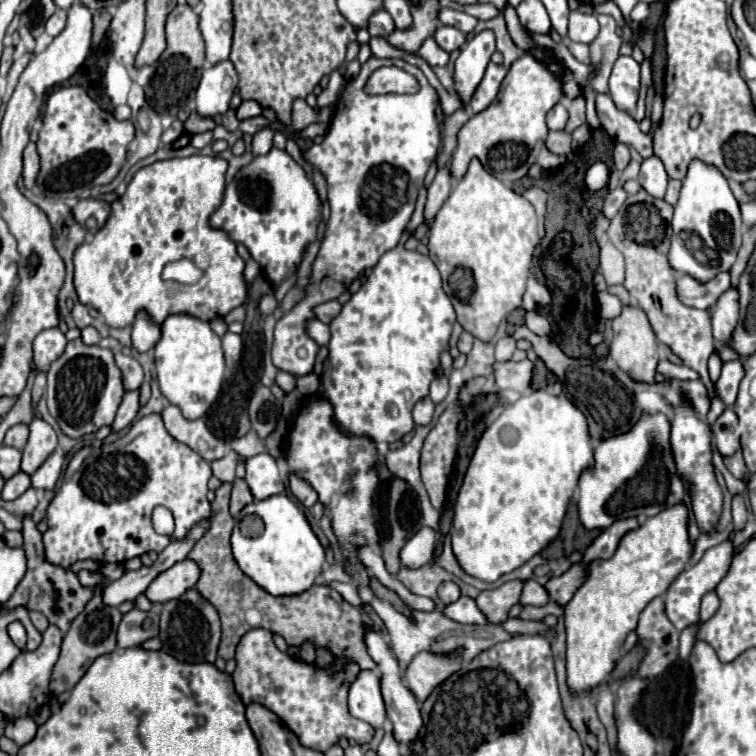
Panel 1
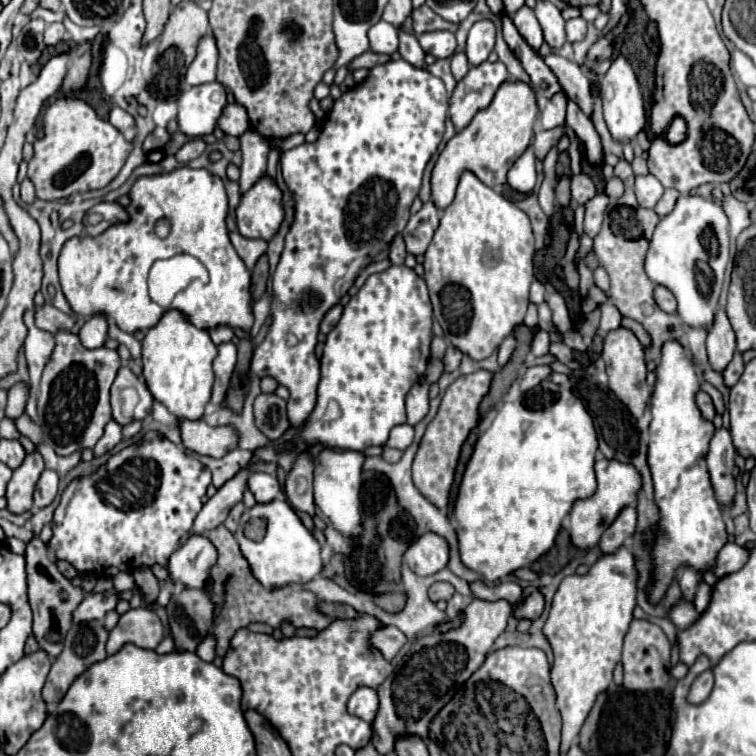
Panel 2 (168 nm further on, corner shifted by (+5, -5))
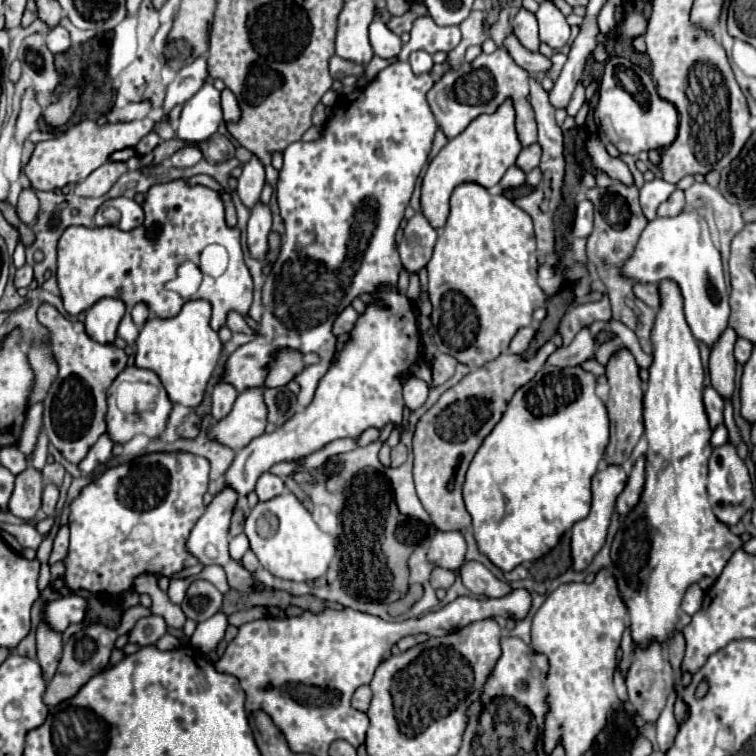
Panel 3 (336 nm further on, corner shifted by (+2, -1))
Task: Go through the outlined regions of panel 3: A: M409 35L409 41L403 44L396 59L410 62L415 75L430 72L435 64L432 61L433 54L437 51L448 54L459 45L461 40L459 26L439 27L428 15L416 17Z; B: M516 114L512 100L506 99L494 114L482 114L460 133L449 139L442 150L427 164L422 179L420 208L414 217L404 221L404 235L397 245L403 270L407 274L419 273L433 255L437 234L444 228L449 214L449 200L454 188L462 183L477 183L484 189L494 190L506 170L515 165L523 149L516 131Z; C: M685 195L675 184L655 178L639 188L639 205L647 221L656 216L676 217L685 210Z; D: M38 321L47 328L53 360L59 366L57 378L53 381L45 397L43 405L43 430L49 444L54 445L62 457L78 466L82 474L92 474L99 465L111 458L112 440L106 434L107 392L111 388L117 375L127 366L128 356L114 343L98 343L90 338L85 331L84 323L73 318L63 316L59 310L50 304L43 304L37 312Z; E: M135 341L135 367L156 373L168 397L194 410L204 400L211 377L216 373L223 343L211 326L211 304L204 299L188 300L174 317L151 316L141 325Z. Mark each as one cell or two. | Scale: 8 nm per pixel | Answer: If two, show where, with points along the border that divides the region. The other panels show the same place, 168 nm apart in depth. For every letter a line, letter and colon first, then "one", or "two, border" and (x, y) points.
A: two, border (432, 54), (421, 49), (415, 50), (407, 58), (408, 61)
B: two, border (420, 212), (427, 222), (437, 231)
C: two, border (676, 189), (657, 207), (657, 215)
D: two, border (105, 434), (102, 434), (97, 439), (77, 465)
E: one

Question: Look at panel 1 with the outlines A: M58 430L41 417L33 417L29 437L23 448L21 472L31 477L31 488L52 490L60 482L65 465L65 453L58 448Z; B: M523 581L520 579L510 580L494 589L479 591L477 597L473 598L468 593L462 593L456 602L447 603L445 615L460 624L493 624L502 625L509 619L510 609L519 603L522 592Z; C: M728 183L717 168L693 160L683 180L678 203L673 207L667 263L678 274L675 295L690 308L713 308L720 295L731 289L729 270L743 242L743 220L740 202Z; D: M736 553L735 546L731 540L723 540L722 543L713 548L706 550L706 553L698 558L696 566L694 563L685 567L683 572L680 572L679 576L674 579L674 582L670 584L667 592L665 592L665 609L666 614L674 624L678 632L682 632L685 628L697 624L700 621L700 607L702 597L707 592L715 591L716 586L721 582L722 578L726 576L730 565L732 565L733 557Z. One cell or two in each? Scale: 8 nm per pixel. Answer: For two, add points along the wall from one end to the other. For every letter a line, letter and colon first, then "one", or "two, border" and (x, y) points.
A: two, border (57, 447), (44, 462), (30, 476)
B: two, border (474, 598), (478, 610), (489, 622)
C: two, border (728, 272), (722, 271), (706, 283), (699, 283), (686, 274), (678, 274)
D: one

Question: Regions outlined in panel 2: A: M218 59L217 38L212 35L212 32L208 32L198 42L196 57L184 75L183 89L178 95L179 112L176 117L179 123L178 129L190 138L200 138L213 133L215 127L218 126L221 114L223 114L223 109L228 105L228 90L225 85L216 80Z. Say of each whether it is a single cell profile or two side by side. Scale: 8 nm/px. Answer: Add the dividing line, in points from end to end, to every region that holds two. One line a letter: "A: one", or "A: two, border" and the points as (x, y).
A: two, border (215, 80), (199, 84), (183, 87)

